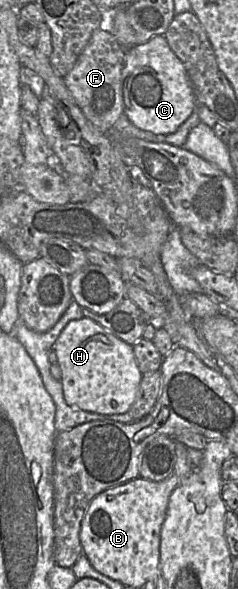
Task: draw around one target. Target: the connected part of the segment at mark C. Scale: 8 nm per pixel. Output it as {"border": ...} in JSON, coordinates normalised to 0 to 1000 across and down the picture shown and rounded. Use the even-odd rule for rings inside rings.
{"border":[[[685,59],[529,85],[513,163],[517,190],[542,205],[576,217],[655,229],[739,224],[828,182],[786,121]]]}

